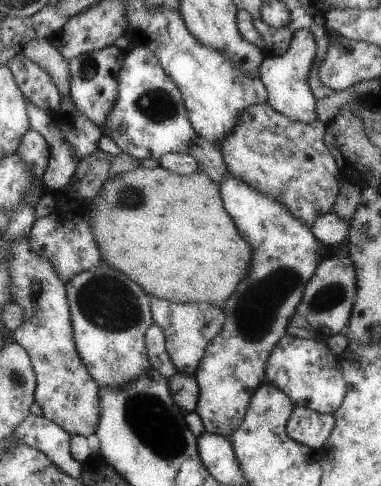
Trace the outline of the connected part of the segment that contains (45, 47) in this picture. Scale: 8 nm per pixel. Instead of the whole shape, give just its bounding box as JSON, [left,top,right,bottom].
[21,38,70,98]

